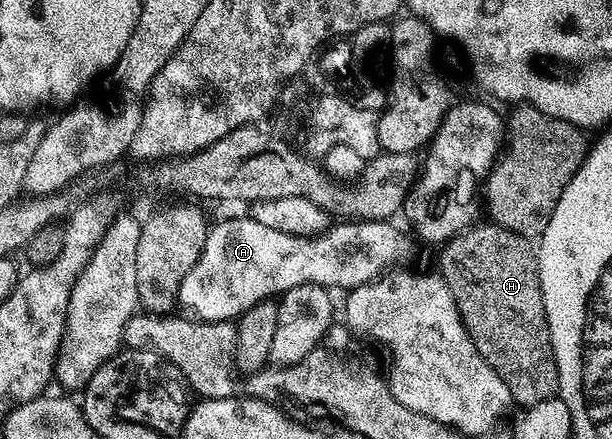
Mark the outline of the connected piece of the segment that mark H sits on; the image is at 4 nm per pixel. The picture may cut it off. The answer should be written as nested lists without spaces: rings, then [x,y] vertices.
[[[486,222],[472,225],[442,244],[437,271],[443,276],[445,285],[449,285],[449,293],[453,293],[457,313],[477,353],[485,357],[497,377],[501,377],[512,400],[524,408],[531,407],[552,398],[557,391],[555,359],[551,355],[551,338],[547,335],[547,318],[539,284],[539,261],[528,240],[509,229],[495,226],[494,222]]]

